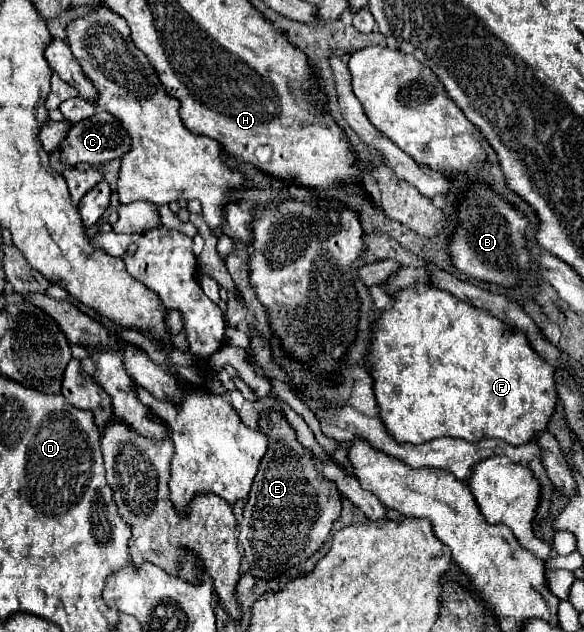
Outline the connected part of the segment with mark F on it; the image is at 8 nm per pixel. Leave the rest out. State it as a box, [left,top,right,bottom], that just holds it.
[368,285,558,445]

